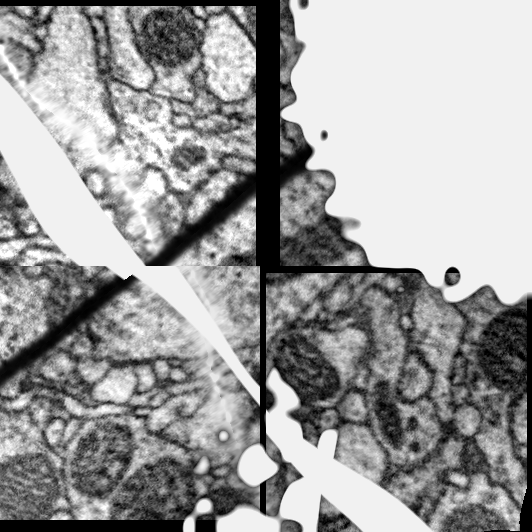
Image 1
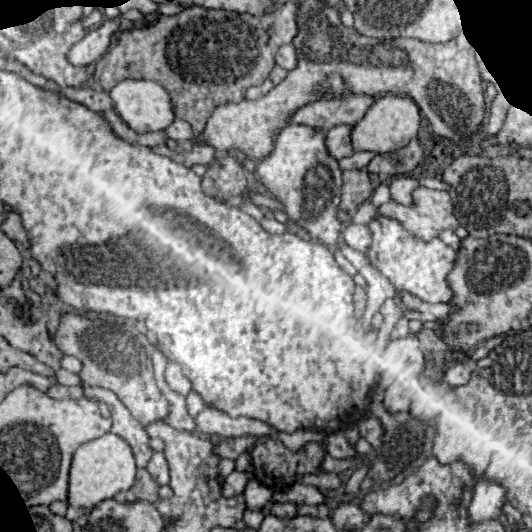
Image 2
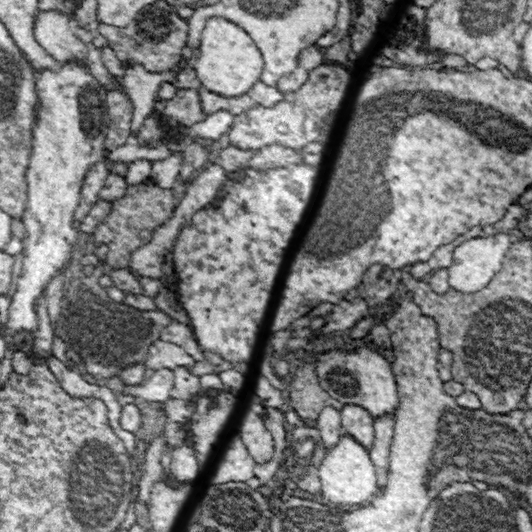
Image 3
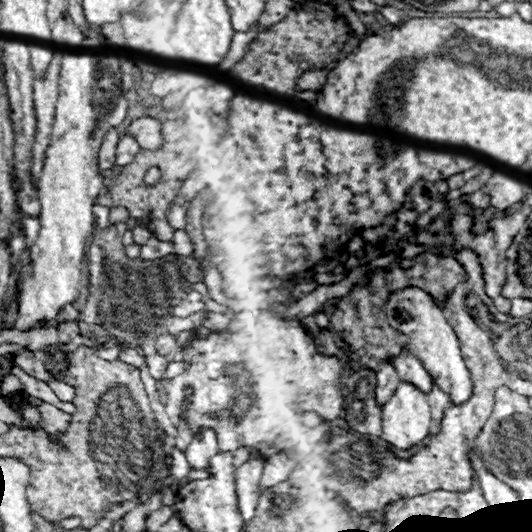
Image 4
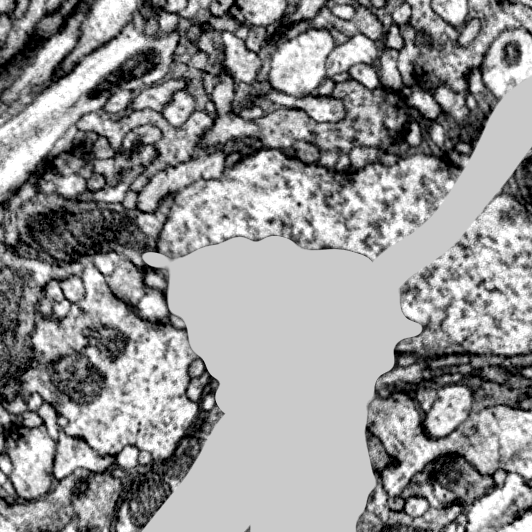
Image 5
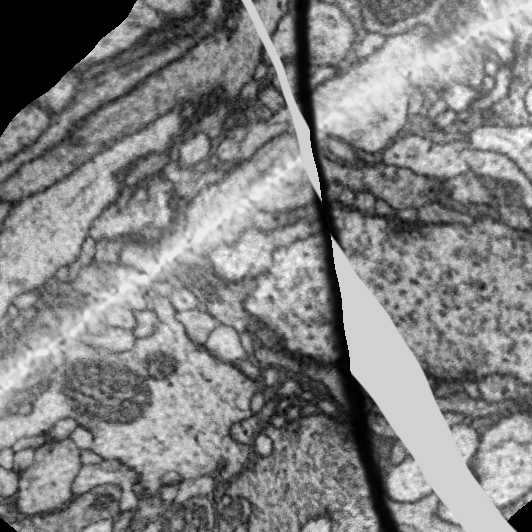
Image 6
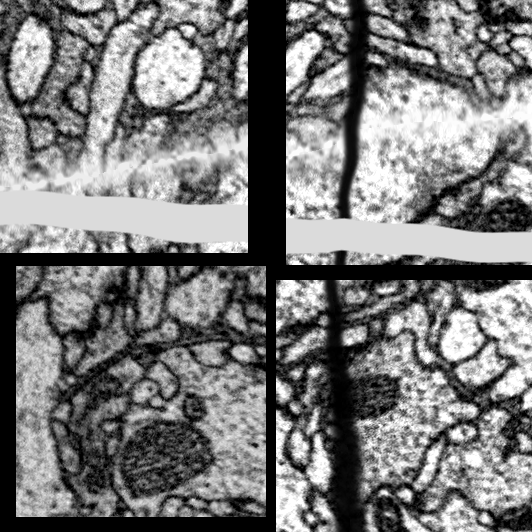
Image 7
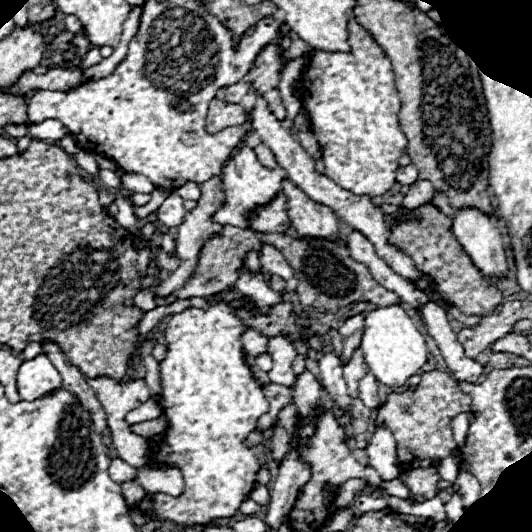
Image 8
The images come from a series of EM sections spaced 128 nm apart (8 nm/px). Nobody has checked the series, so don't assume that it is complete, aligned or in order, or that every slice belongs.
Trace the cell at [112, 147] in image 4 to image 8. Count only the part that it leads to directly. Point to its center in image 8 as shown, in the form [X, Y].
[407, 175]

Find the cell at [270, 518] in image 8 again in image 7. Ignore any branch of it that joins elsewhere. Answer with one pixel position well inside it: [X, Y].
[337, 80]

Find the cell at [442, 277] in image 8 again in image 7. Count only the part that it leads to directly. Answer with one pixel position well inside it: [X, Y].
[71, 50]

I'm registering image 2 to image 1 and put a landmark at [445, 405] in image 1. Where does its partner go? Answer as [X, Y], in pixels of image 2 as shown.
[291, 82]

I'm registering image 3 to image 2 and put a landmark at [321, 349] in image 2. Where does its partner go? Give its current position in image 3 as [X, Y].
[230, 303]

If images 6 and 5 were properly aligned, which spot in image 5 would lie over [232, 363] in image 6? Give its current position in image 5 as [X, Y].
[172, 326]

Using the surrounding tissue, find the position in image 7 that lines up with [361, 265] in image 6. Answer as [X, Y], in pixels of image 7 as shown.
[313, 189]

